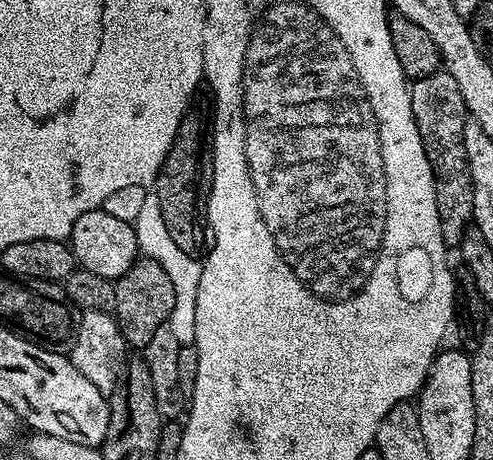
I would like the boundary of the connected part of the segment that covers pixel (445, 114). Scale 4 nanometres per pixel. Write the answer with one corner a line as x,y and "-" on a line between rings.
445,70
429,74
410,85
411,109
429,158
437,194
437,218
441,222
441,238
448,249
458,249
467,228
473,224
473,182
465,154
465,122
467,107
457,90
457,82

